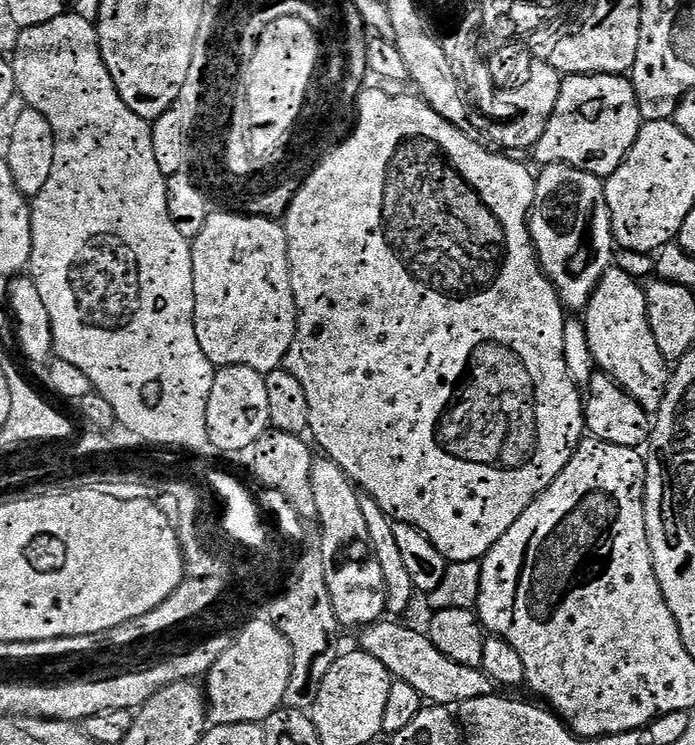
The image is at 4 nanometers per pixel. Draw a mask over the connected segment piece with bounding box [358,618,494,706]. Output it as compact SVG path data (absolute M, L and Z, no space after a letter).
M385 618L363 629L359 633L358 648L359 651L369 652L374 658L378 658L378 662L386 666L392 677L402 682L410 682L410 686L414 686L414 690L418 690L418 694L424 697L425 701L436 706L459 706L470 698L493 695L492 680L480 668L462 666L446 658L446 654L442 654L442 650L438 650L438 646L430 642L428 635L415 633L404 622L395 624L391 619Z

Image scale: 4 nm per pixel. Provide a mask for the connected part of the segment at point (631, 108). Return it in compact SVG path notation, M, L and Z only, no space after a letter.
M569 76L561 79L558 106L534 149L537 165L569 164L607 178L622 166L640 133L640 111L632 81L622 76Z

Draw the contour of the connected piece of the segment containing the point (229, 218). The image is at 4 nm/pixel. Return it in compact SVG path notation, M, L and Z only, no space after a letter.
M231 210L223 211L209 211L201 232L191 241L192 261L194 262L194 334L198 334L198 346L202 346L202 354L206 354L206 358L210 358L210 362L217 369L229 368L237 364L267 374L287 361L288 351L296 337L296 303L290 282L288 236L284 233L283 227L275 220L263 220L257 216L237 216Z

